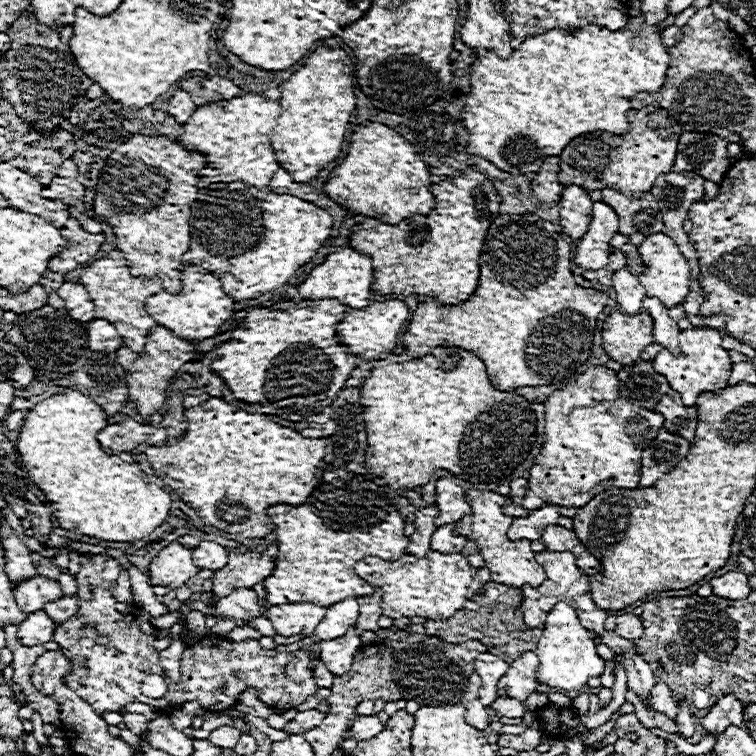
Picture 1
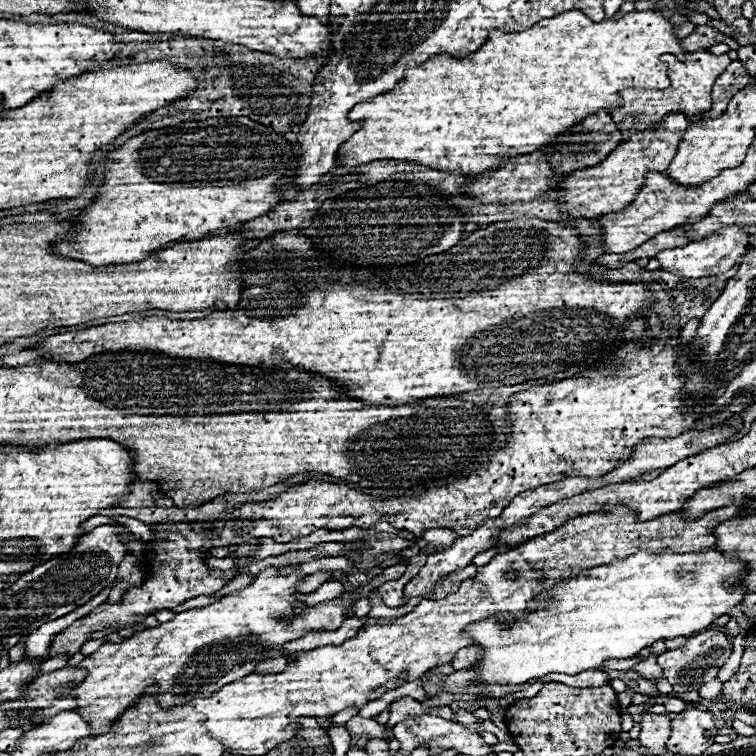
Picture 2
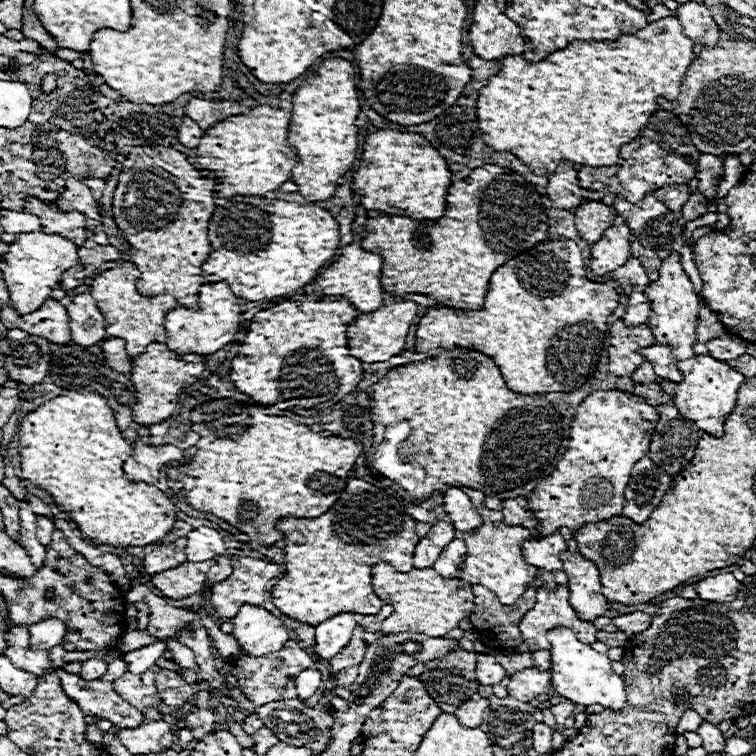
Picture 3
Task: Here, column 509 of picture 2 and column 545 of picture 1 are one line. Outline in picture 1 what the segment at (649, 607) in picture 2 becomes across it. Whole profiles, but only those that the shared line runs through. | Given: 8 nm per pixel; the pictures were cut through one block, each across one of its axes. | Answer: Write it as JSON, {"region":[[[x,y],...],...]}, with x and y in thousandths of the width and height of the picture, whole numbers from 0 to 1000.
{"region":[[[738,796],[722,817],[717,844],[709,857],[709,868],[714,873],[714,881],[709,886],[709,899],[714,905],[738,910],[738,913],[770,913],[780,897],[796,894],[802,876],[788,865],[786,844],[780,841],[780,833],[775,833],[759,804],[749,796]]]}

